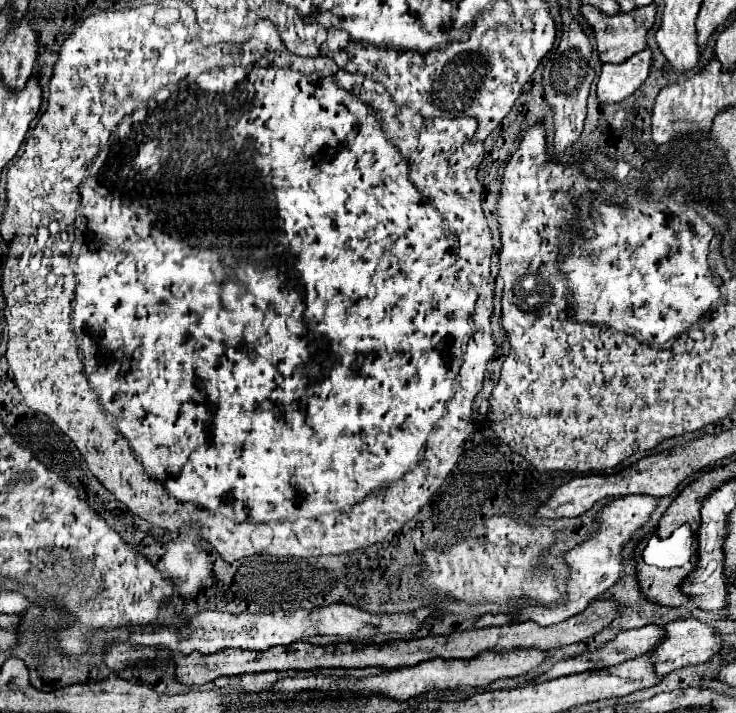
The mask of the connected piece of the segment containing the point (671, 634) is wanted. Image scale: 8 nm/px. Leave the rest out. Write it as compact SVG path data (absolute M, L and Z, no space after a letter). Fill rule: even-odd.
M676 620L664 626L664 638L658 642L658 646L648 654L654 666L654 672L658 676L670 674L674 670L680 670L688 664L700 664L712 658L716 652L720 652L720 636L700 620Z

